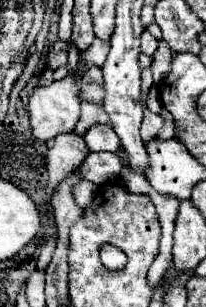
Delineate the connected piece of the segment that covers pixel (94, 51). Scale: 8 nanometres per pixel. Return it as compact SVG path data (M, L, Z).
M93 41L93 45L85 53L81 53L83 59L79 61L79 65L65 79L53 81L49 85L37 85L35 87L35 91L31 93L29 103L27 103L27 113L29 113L33 135L39 141L47 143L49 139L53 139L61 133L73 133L77 119L79 119L79 79L81 79L81 73L93 65L101 67L105 57L107 57L107 49L109 49L109 43L103 45L103 41Z

